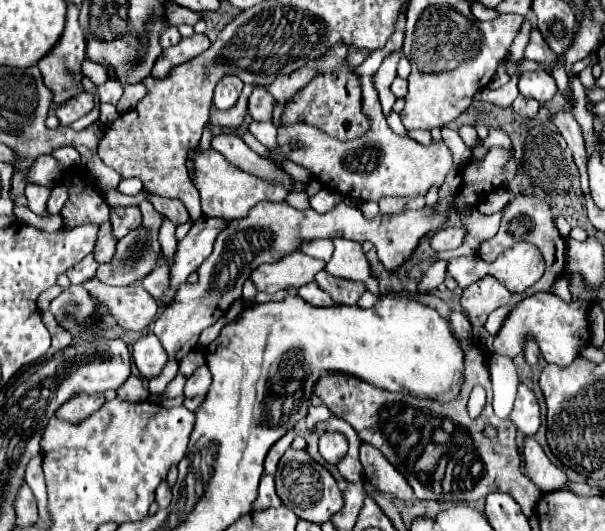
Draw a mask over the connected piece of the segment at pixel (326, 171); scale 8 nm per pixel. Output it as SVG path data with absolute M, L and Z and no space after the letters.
M398 26L396 34L388 40L388 46L384 46L384 50L370 52L366 56L366 60L358 68L352 70L360 78L362 112L368 112L368 118L370 118L368 132L362 138L342 142L338 138L328 136L320 128L314 128L304 122L288 124L278 130L278 144L284 146L290 140L300 140L302 148L296 150L296 156L290 156L290 152L284 156L284 154L278 154L276 150L270 150L270 158L276 168L284 170L282 162L290 160L306 170L312 170L314 178L320 180L322 184L326 184L328 188L332 188L344 196L352 194L352 198L374 200L374 202L378 202L382 196L406 196L406 198L426 196L426 192L432 184L442 186L446 174L452 170L450 148L444 144L444 140L440 140L440 142L432 140L428 146L424 146L420 142L414 142L412 138L402 138L402 136L394 134L390 130L390 126L386 124L386 116L382 114L380 100L378 100L376 88L372 84L372 74L380 68L382 60L402 48L402 40L404 40L402 34L404 34L402 26Z

